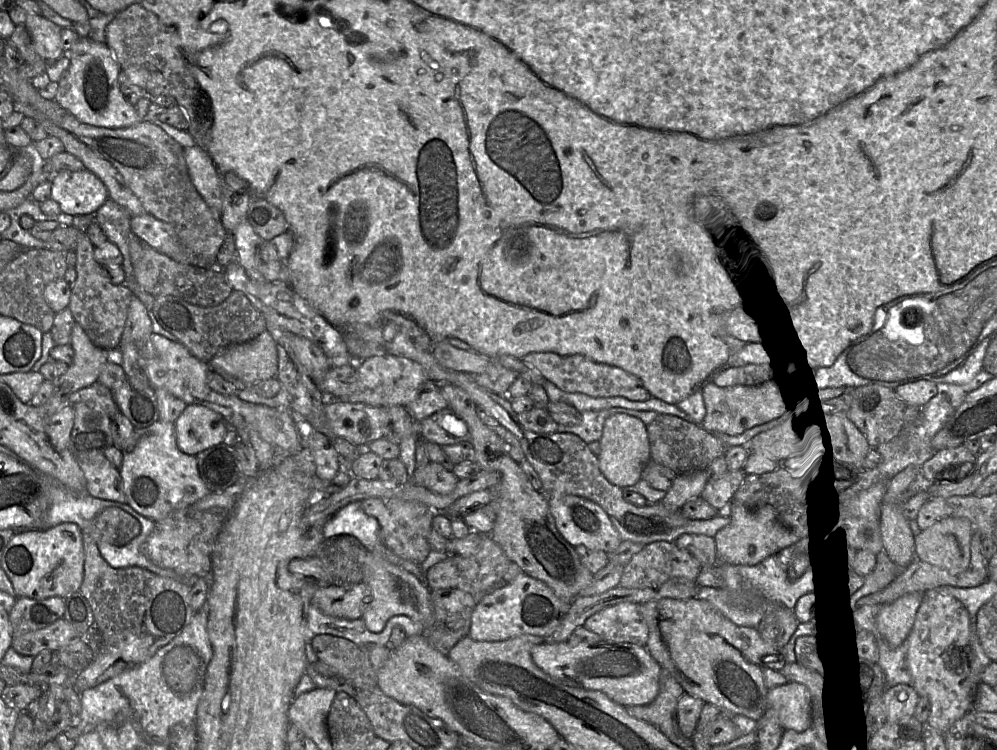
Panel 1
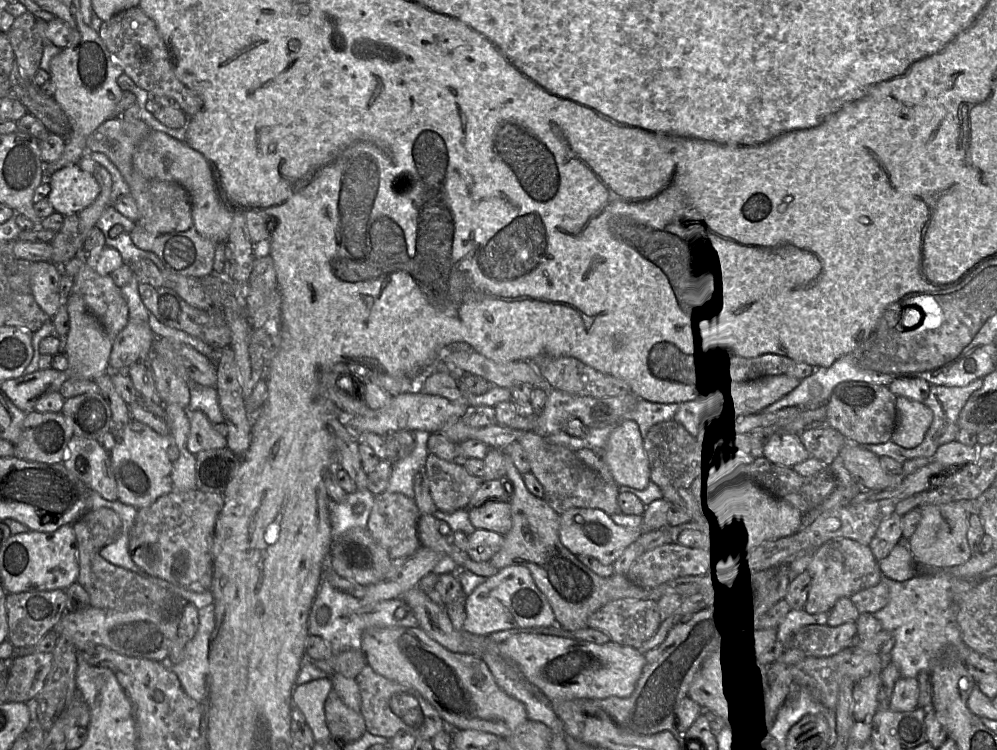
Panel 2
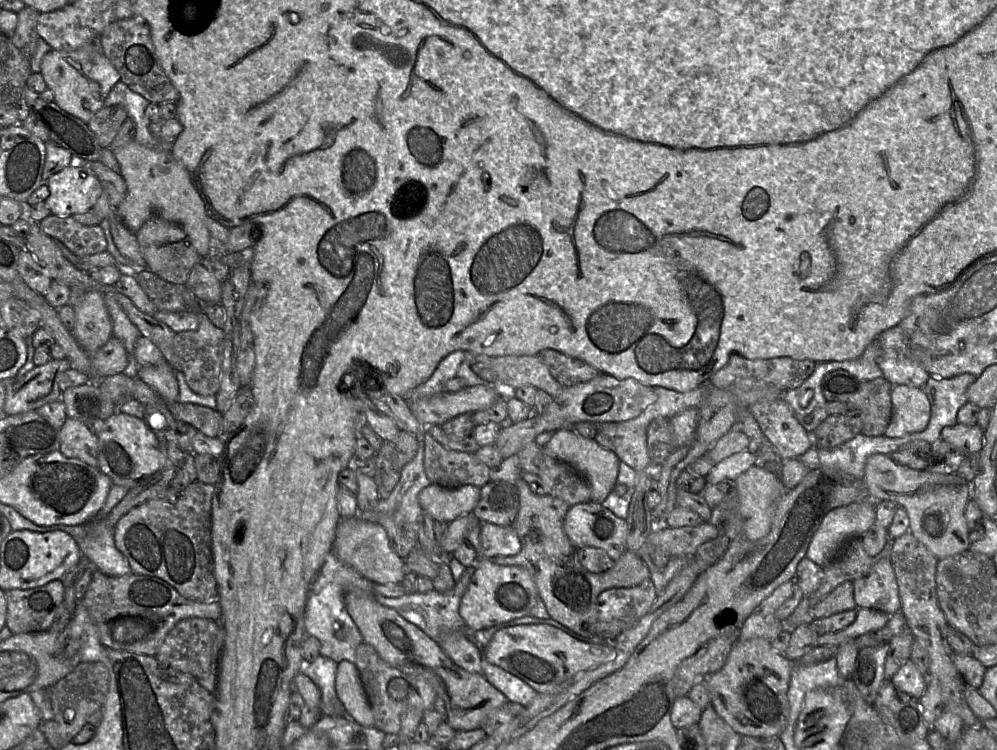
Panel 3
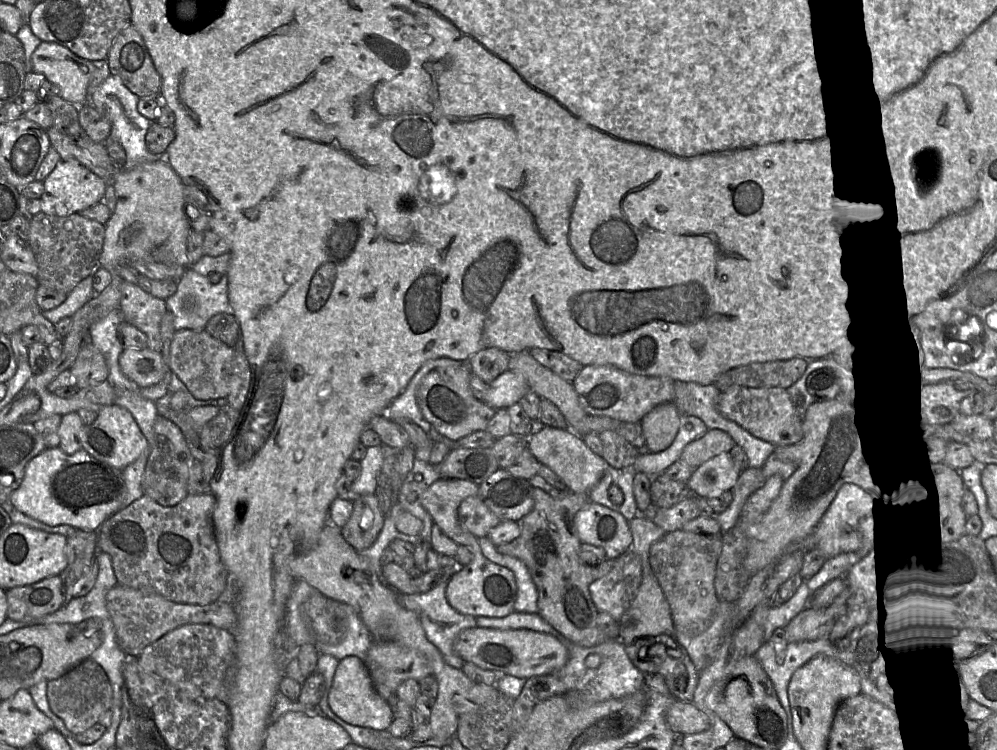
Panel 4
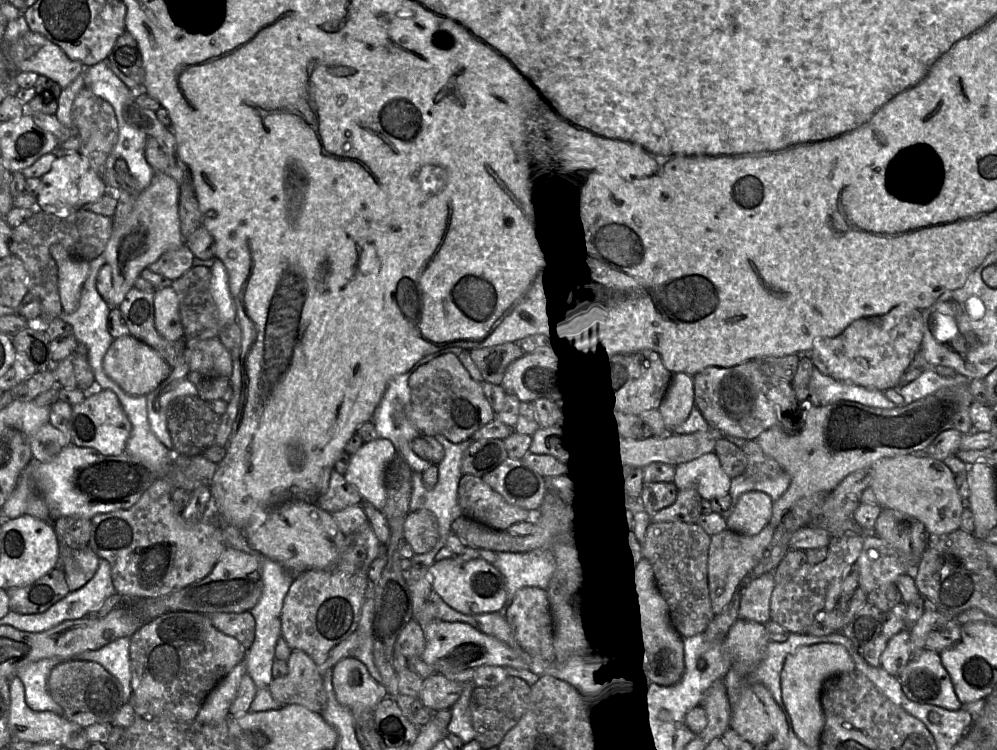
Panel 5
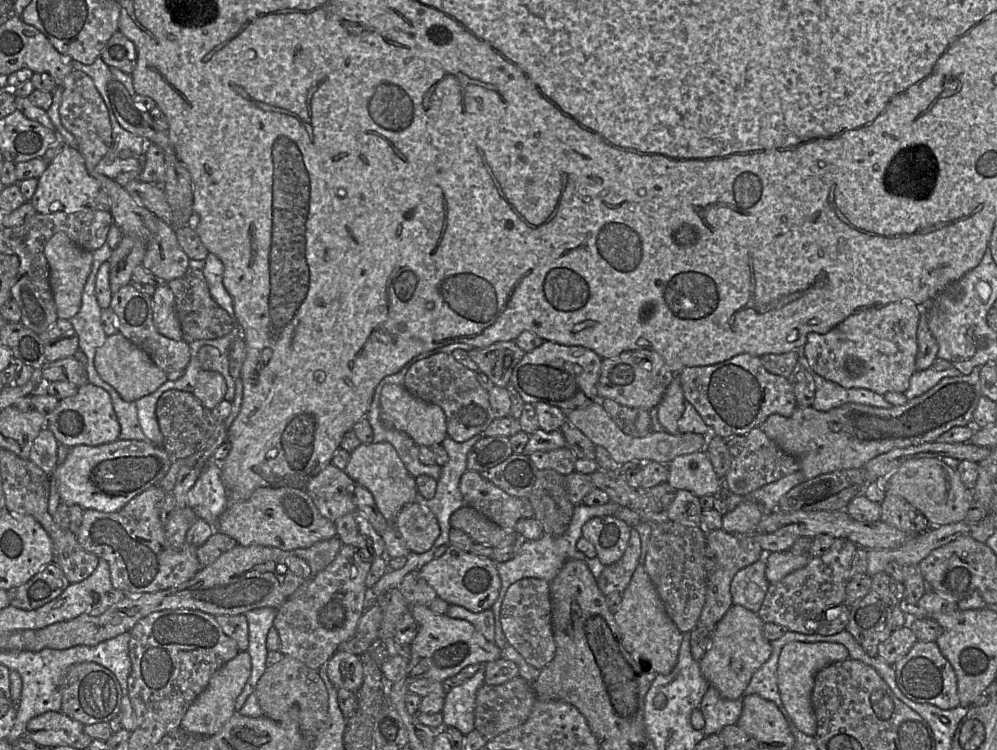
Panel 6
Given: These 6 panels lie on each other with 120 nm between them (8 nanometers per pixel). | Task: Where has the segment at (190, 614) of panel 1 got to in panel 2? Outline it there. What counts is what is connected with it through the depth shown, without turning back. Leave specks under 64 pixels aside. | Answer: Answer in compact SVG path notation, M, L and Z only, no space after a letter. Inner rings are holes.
M101 507L97 510L88 511L75 521L73 526L78 542L80 566L78 582L88 592L91 606L116 611L146 607L164 619L180 623L188 601L153 583L146 575L114 565L101 556L101 549L114 542L122 529L121 518L114 510Z

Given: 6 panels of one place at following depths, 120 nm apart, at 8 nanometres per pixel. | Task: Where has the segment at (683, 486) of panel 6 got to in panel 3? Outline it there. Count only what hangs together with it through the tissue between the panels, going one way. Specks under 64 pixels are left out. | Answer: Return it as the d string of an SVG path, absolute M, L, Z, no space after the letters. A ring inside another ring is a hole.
M748 450L734 453L712 467L705 476L707 485L717 484L722 481L733 482L739 475L757 464L757 456Z

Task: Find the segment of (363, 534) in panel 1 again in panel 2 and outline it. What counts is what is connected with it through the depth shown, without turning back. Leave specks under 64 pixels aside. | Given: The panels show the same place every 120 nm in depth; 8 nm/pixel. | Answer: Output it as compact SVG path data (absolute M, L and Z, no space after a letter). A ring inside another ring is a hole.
M368 489L348 493L342 502L330 503L331 534L339 539L347 530L367 528L375 495Z

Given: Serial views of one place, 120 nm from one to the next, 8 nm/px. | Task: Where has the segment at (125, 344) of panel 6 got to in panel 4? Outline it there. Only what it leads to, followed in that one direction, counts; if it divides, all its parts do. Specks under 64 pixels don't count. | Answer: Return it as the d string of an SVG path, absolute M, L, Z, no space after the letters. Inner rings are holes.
M124 348L119 365L123 374L140 388L159 383L167 371L161 353L149 348Z

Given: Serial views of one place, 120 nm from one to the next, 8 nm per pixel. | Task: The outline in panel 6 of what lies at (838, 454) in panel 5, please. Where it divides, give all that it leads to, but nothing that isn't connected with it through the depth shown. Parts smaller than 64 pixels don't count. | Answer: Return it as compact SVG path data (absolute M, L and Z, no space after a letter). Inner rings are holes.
M975 367L968 375L943 378L925 393L899 406L886 409L849 403L829 411L818 411L811 406L797 405L790 417L772 414L760 428L785 453L799 461L805 480L839 470L862 468L871 459L890 450L934 442L954 426L972 425L973 412L981 397L979 372L980 367Z

